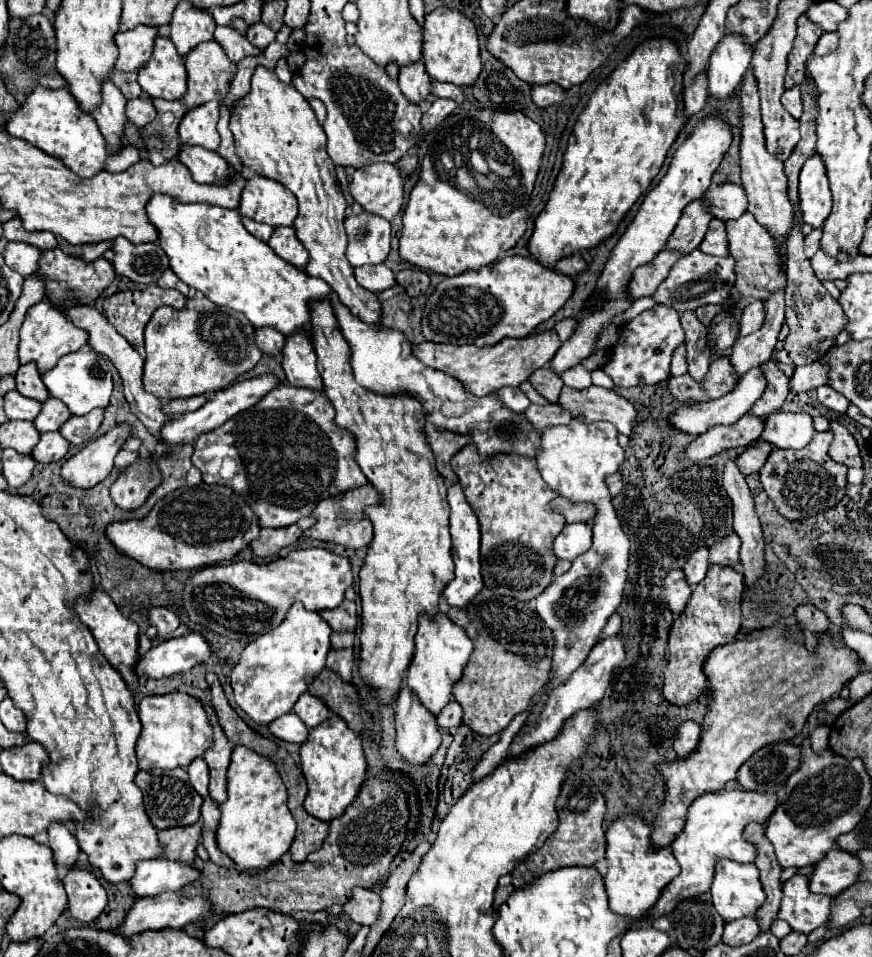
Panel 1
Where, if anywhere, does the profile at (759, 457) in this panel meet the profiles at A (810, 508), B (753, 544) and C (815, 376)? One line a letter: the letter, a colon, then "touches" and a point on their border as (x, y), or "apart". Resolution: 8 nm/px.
A: touches (765, 460)
B: touches (738, 468)
C: apart

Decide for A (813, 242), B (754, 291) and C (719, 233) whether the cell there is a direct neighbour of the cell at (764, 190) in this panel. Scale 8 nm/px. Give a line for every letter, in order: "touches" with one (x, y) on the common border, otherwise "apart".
A: apart
B: touches (769, 234)
C: apart

